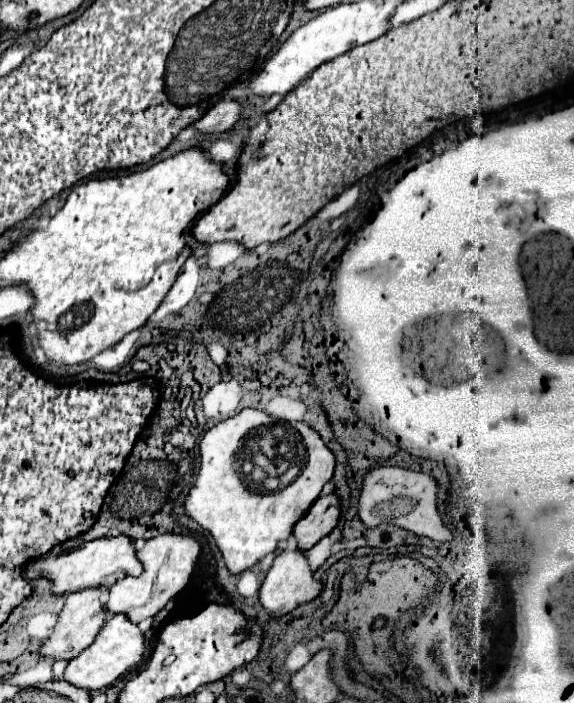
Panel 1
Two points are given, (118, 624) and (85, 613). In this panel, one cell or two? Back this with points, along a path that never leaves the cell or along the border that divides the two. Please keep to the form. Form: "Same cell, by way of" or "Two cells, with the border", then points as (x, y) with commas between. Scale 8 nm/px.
Two cells, with the border (69, 661), (78, 656), (78, 654), (81, 654), (92, 644), (100, 633), (102, 626), (108, 621), (110, 614)

